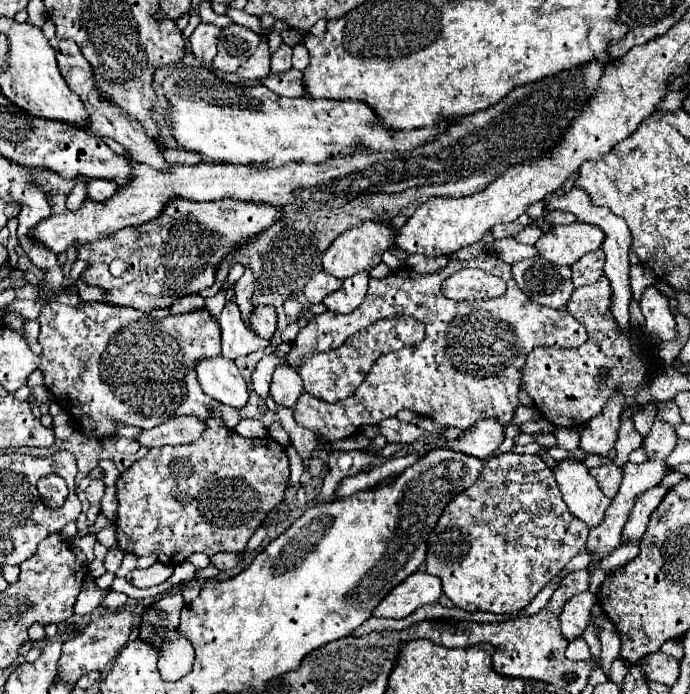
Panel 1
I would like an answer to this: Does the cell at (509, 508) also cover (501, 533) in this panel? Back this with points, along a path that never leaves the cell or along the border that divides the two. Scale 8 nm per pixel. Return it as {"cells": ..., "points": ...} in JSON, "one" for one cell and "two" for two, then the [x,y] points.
{"cells":"one","points":[[500,520]]}

